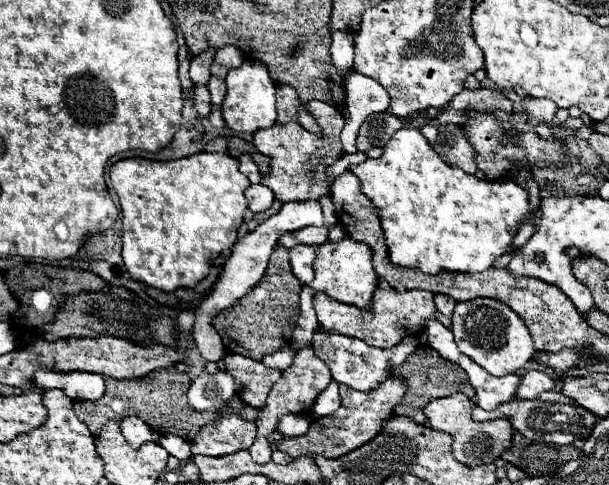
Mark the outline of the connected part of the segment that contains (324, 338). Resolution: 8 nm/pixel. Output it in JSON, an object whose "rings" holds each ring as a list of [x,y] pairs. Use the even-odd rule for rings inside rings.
{"rings":[[[318,328],[316,334],[314,334],[314,340],[312,340],[312,348],[314,348],[316,356],[328,364],[328,368],[332,372],[332,378],[338,384],[346,384],[350,388],[368,392],[372,388],[378,388],[378,384],[382,384],[390,376],[390,372],[392,372],[392,368],[396,364],[402,364],[412,352],[416,352],[418,338],[416,336],[408,336],[400,344],[396,344],[394,348],[380,350],[380,348],[374,348],[374,346],[364,344],[360,338],[350,338],[350,336],[342,336],[342,334],[326,332],[326,330]],[[332,342],[354,342],[356,346],[354,346],[354,350],[348,350],[344,346],[334,346]]]}

